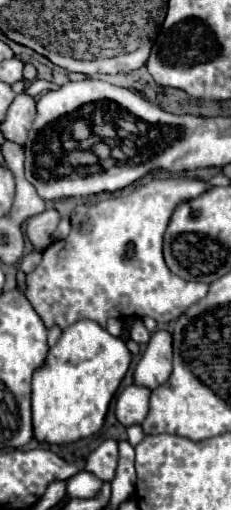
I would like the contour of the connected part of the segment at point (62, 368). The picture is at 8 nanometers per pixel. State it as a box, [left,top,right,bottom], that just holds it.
[33,319,131,445]

